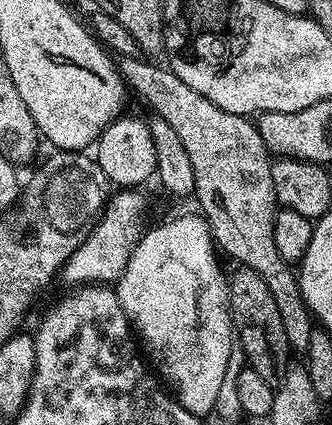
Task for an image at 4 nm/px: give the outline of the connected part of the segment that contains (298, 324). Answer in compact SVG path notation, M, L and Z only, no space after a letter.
M120 56L117 67L119 75L123 77L130 91L134 95L136 92L155 111L154 115L158 119L169 122L177 138L181 138L181 143L189 154L189 163L193 166L195 179L193 196L194 199L199 199L198 211L207 221L207 226L211 229L211 239L217 245L218 251L224 257L232 256L236 260L234 262L236 265L253 270L253 274L261 274L265 286L269 286L269 291L273 293L273 302L277 302L277 310L281 314L281 326L285 326L288 349L292 353L306 353L309 346L309 334L313 331L313 317L308 312L307 304L304 303L302 296L299 295L299 282L292 265L283 260L281 254L277 254L277 246L273 243L273 222L277 211L271 173L273 160L258 127L248 117L229 114L229 110L221 110L221 106L213 106L209 98L185 86L185 82L181 82L181 78L177 78L177 74L173 74L170 67L158 68L155 62L148 62L139 56Z

